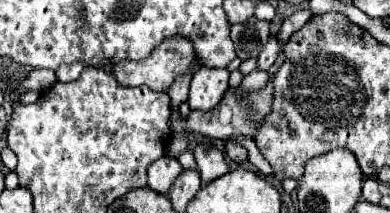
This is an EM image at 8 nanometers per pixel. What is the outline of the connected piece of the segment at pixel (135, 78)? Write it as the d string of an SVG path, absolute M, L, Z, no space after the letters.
M171 36L167 40L163 40L147 58L139 60L139 62L119 62L113 66L113 74L119 80L119 84L123 86L141 86L147 84L151 90L155 92L167 92L167 88L173 84L177 74L187 72L187 68L191 66L191 62L195 60L195 50L193 50L193 42L187 40L185 36Z

